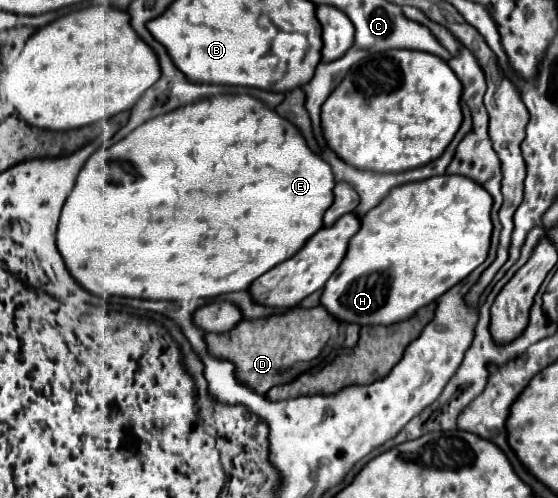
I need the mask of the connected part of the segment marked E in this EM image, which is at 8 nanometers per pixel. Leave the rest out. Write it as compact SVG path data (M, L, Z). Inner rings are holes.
M216 95L184 105L176 111L142 123L128 137L104 149L102 153L104 155L98 159L94 153L82 167L76 185L62 207L56 235L58 251L60 255L64 255L64 263L70 275L86 291L98 297L118 295L154 301L180 301L184 297L216 297L222 293L246 291L254 279L258 279L278 263L290 259L318 229L322 229L322 215L334 201L334 197L330 197L336 185L332 167L320 155L310 151L296 125L292 125L288 119L282 119L274 109L268 109L260 99L254 99L250 95Z

